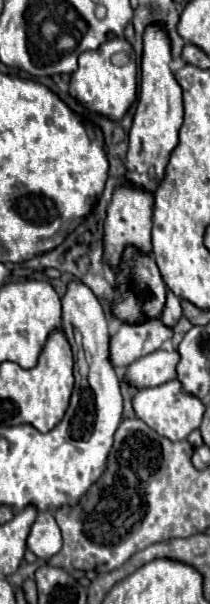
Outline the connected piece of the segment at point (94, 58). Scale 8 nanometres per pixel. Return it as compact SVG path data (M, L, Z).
M110 38L98 50L82 52L78 56L78 70L70 78L70 96L90 112L120 122L136 100L136 62L131 58L130 50L132 46L124 38Z

